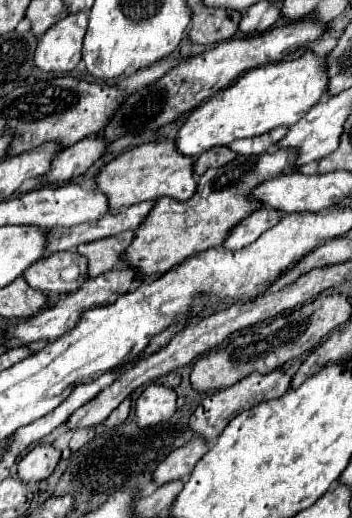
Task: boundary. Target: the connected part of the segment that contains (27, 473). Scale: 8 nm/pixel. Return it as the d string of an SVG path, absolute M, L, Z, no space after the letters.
M34 446L20 462L18 462L18 478L24 482L44 480L52 474L60 460L60 450L54 446Z

